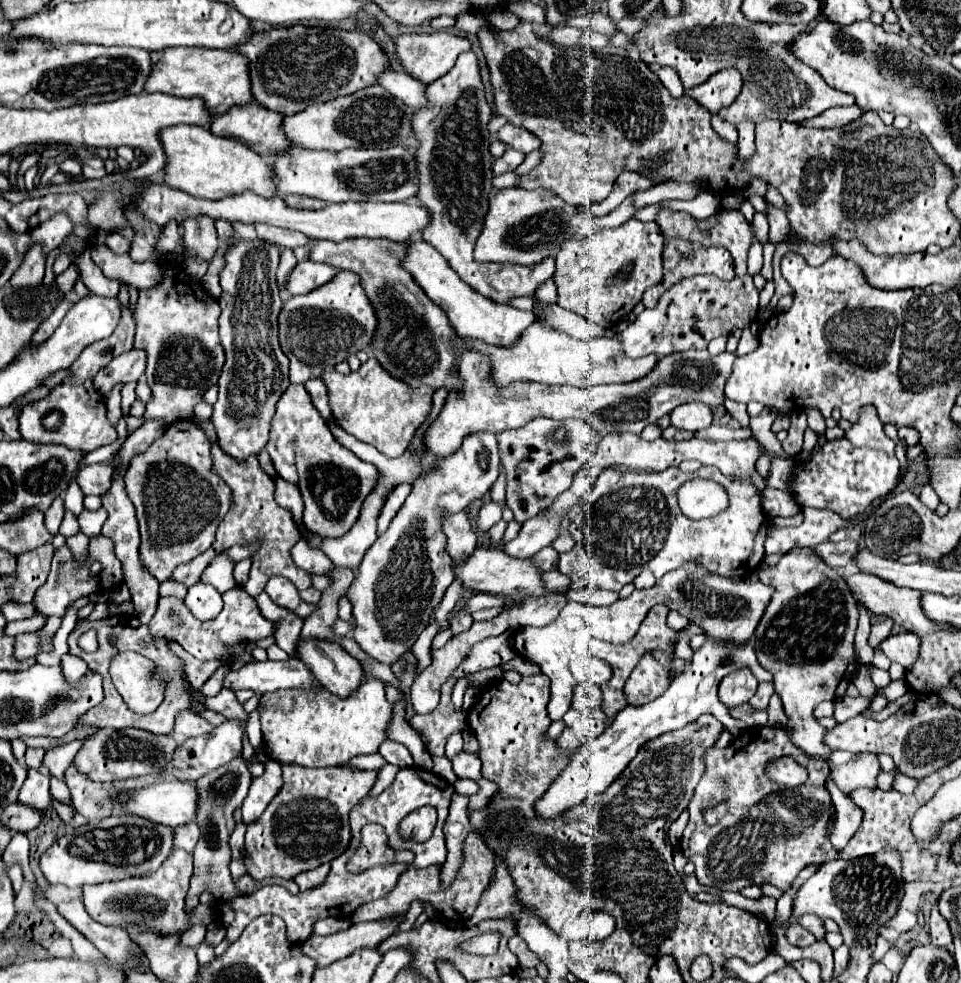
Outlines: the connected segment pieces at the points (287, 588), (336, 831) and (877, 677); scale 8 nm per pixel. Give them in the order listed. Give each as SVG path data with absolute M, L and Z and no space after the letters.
M283 576L271 577L271 580L269 580L267 586L265 586L265 592L269 594L269 598L271 598L275 604L279 604L279 606L295 612L295 614L301 616L301 618L307 618L307 616L311 616L311 614L315 612L316 606L303 602L303 600L299 598L299 590L295 588L293 582Z
M283 764L285 782L279 794L269 802L261 818L247 828L243 864L249 876L255 880L263 880L267 876L279 876L279 878L291 880L295 874L313 870L321 866L323 862L331 862L335 856L339 856L349 844L349 810L355 808L365 796L369 796L369 790L373 788L375 778L377 778L375 770L357 770L347 766L311 770L299 764Z
M871 666L869 670L871 670L871 678L873 678L873 682L875 682L877 688L883 688L883 686L887 686L887 684L891 682L887 670L881 670L881 668L877 668L877 666Z

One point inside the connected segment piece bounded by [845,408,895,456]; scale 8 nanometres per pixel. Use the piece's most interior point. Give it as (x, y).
(867, 431)

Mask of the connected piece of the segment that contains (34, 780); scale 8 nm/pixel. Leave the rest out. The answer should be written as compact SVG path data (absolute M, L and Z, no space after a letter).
M29 768L27 780L21 786L19 800L23 804L33 804L33 808L45 810L47 804L51 802L51 792L49 792L49 776L41 774L37 768Z

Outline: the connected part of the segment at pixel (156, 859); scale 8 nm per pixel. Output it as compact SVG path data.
M133 814L109 816L105 820L73 828L47 852L43 852L39 864L51 884L65 884L69 888L115 882L131 876L147 876L167 860L173 850L173 838L175 832L169 826L155 824L147 818Z

